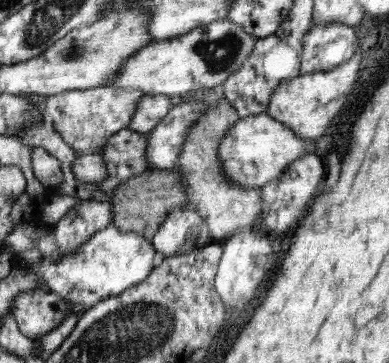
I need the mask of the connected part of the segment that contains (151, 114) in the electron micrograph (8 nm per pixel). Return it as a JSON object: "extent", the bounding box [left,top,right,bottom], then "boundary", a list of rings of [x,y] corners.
{"extent":[130,95,174,133],"boundary":[[[144,95],[132,119],[130,128],[139,133],[149,133],[172,111],[174,103],[165,95]]]}

